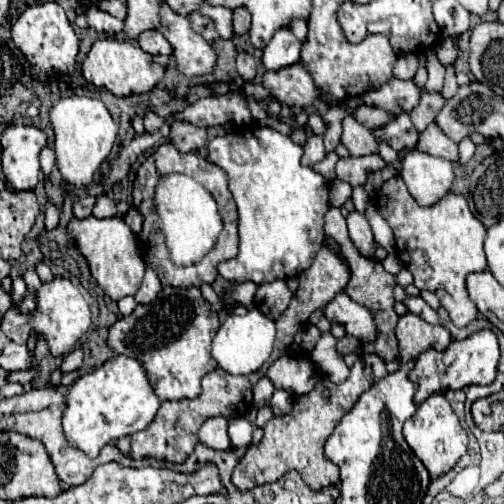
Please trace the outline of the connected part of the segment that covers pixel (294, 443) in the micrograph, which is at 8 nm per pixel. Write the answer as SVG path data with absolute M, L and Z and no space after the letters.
M359 358L353 364L351 374L343 384L333 384L327 378L321 378L309 394L299 396L295 400L289 414L277 416L265 424L263 440L257 446L251 446L237 464L237 468L233 470L233 484L239 490L251 490L255 486L279 480L289 470L297 470L311 490L321 490L337 484L339 468L325 458L323 446L331 436L333 428L337 426L337 422L353 408L353 404L359 400L365 388L369 390L371 384L373 370L363 358Z

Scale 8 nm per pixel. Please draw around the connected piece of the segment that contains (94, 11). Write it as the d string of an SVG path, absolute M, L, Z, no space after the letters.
M91 6L91 8L87 8L85 16L87 16L87 22L89 22L89 26L91 26L93 30L97 30L97 32L117 34L117 32L121 32L121 30L123 30L123 22L121 22L121 20L113 18L109 12L105 12L105 10L97 8L97 6Z

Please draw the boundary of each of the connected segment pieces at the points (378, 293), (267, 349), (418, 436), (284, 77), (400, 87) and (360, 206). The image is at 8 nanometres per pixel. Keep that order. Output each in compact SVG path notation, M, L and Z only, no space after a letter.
M329 208L329 212L325 214L325 234L331 236L339 248L341 248L341 254L343 258L349 262L349 268L351 268L351 284L347 284L345 292L349 294L349 298L353 298L355 302L363 304L367 310L371 310L373 318L375 318L375 326L379 330L377 338L373 342L365 342L365 350L369 354L383 354L383 360L399 360L399 350L397 350L397 338L395 338L395 324L399 320L399 316L395 314L393 310L393 288L395 288L395 278L393 274L387 274L381 266L379 260L373 260L373 258L365 258L357 252L357 248L353 246L353 242L349 240L349 234L347 234L347 224L345 224L345 218L343 214L339 212L339 208Z
M251 308L243 316L237 314L227 316L227 320L221 324L221 328L213 338L211 356L215 358L217 366L223 368L225 372L235 376L245 376L261 368L261 364L269 358L273 350L273 342L275 342L275 322L267 318L263 312L259 312L257 308Z
M433 394L423 404L419 404L417 414L403 424L403 436L415 456L425 464L431 478L449 472L467 450L467 434L443 394Z
M301 64L281 68L279 72L265 72L261 84L285 106L309 106L319 98L319 88Z
M393 78L381 88L367 90L359 96L361 104L385 108L391 114L411 112L419 104L419 98L421 98L419 88L411 80L399 80L399 78Z
M357 186L357 188L353 188L353 202L355 202L355 210L357 212L363 212L365 210L365 206L367 206L367 192L365 192L365 188L363 186Z

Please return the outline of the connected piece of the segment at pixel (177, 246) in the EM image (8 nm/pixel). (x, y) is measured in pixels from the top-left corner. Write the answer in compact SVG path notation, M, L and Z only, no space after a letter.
M185 174L165 176L159 180L159 186L155 190L155 204L161 228L167 236L171 260L177 266L191 266L213 248L223 224L213 196L199 182Z

